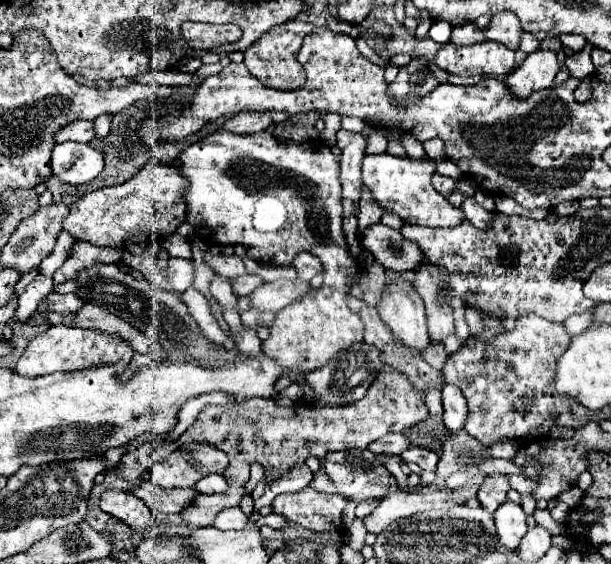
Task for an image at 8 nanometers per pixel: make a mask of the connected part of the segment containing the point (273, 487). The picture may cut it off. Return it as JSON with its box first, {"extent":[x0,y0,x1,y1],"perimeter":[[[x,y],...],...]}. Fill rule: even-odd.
{"extent":[254,465,312,511],"perimeter":[[[302,465],[302,467],[294,467],[294,471],[288,471],[286,475],[282,475],[282,479],[274,481],[274,483],[268,483],[266,485],[266,491],[260,499],[254,501],[254,507],[256,511],[260,511],[262,507],[270,505],[274,501],[276,495],[280,493],[288,493],[288,491],[300,491],[304,487],[308,487],[312,481],[312,471],[308,469],[308,465]]]}

